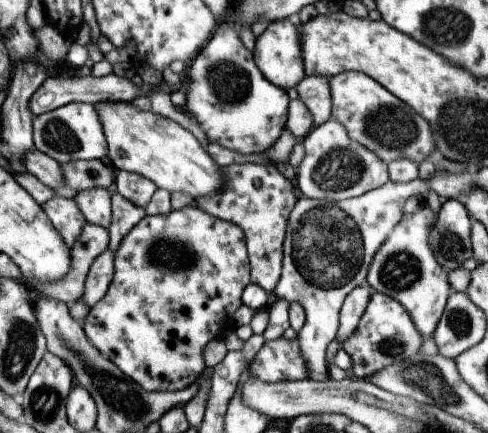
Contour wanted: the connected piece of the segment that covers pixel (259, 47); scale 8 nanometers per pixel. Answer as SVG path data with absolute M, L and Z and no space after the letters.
M294 19L270 22L266 29L255 38L254 49L251 53L262 77L266 77L266 81L270 81L272 85L276 85L284 91L295 87L306 77L303 69L302 51L300 51L300 33Z

